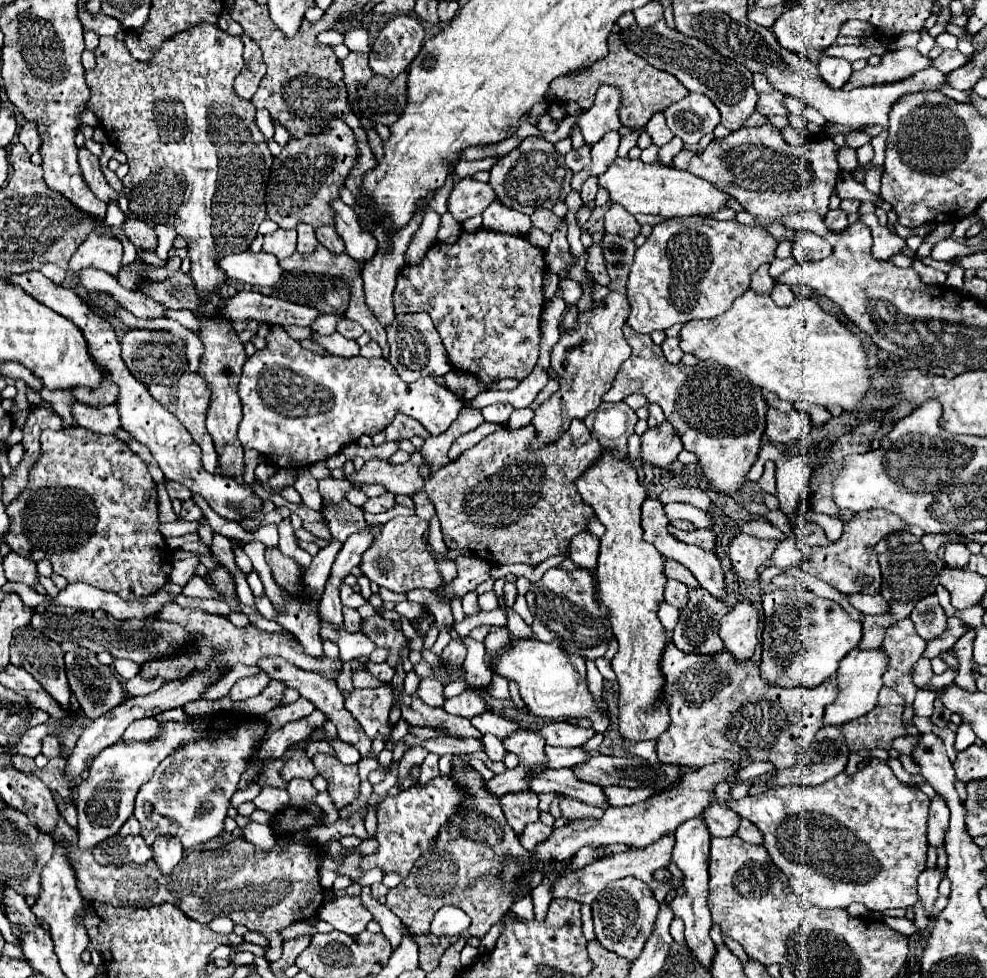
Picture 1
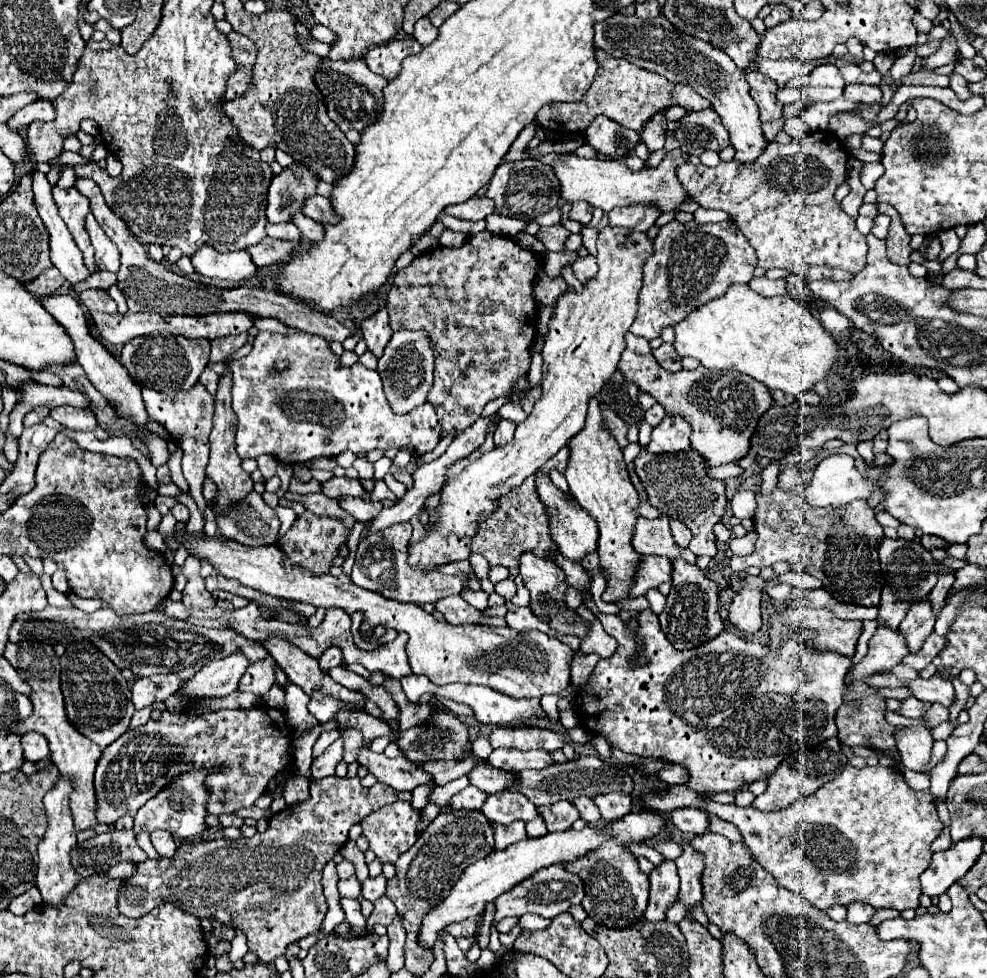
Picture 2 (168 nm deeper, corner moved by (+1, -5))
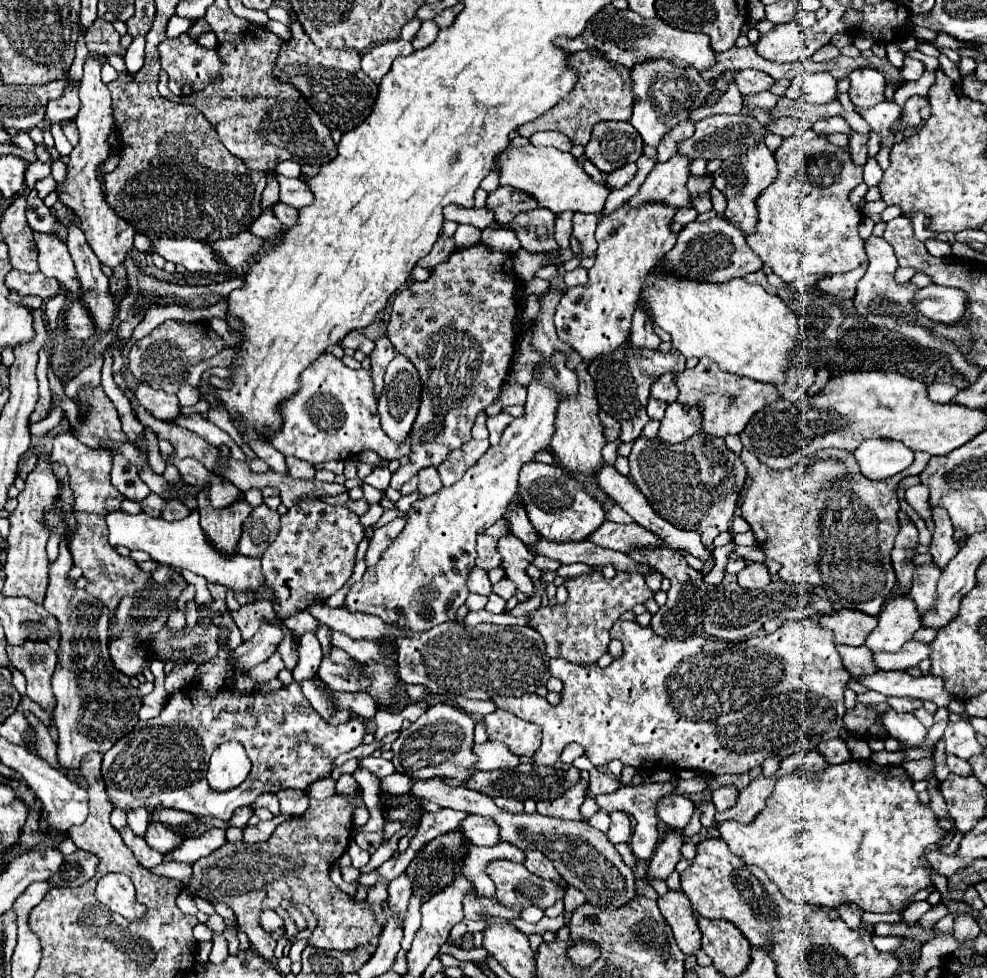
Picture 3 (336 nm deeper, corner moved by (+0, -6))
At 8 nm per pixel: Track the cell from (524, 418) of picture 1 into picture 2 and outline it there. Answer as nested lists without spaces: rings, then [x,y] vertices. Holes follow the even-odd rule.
[[[502,405],[498,413],[502,419],[514,421],[514,423],[522,423],[526,419],[526,411],[522,407],[516,407],[516,405]]]

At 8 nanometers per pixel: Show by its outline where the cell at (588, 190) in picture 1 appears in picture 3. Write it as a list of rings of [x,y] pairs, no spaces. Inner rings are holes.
[[[575,214],[573,216],[573,238],[581,244],[581,256],[595,256],[597,252],[597,242],[593,238],[597,226],[597,216],[595,214]]]

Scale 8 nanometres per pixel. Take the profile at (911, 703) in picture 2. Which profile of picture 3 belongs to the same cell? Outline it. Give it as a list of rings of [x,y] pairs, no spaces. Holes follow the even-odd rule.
[[[893,696],[887,698],[887,704],[891,708],[895,708],[897,712],[913,712],[913,710],[917,710],[917,708],[923,706],[921,700],[913,700],[913,698],[893,698]]]

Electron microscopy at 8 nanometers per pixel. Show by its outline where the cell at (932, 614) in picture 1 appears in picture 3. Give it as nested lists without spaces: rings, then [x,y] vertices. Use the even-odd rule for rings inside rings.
[[[931,506],[931,516],[935,522],[935,532],[929,546],[929,554],[939,564],[939,568],[945,568],[947,562],[959,552],[959,546],[953,542],[953,526],[947,518],[947,512],[943,508]]]

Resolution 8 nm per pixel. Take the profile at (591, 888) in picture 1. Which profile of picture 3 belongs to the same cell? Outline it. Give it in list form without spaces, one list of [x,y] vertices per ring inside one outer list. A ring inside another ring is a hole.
[[[495,860],[485,868],[487,876],[495,882],[499,904],[521,912],[525,906],[537,904],[539,908],[553,906],[563,898],[565,890],[551,880],[543,880],[531,874],[523,864],[511,860]]]

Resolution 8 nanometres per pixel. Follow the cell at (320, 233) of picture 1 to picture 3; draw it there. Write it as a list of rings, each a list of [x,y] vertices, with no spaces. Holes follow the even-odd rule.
[[[277,202],[277,204],[273,206],[273,214],[277,216],[277,220],[279,220],[285,228],[295,226],[295,220],[297,220],[297,210],[295,210],[295,208],[291,208],[291,206],[283,204],[283,202]]]

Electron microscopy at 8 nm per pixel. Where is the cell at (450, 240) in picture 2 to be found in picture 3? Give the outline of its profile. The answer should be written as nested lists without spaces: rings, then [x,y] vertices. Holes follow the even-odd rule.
[[[459,226],[455,232],[457,248],[469,248],[481,242],[481,230],[475,226]]]

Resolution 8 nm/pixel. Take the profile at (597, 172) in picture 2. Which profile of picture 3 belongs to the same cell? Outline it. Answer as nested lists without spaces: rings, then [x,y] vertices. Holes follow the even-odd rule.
[[[533,144],[515,148],[509,146],[497,158],[493,168],[499,174],[499,186],[511,186],[535,198],[541,208],[551,210],[553,214],[561,212],[601,212],[605,198],[609,196],[609,188],[591,180],[585,170],[575,162],[571,152],[561,152],[557,148],[537,148]]]

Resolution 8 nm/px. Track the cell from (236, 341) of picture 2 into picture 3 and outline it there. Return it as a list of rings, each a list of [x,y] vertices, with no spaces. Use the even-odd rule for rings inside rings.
[[[187,383],[180,386],[180,389],[176,396],[178,397],[180,405],[193,406],[199,401],[199,391],[196,387],[192,387]]]

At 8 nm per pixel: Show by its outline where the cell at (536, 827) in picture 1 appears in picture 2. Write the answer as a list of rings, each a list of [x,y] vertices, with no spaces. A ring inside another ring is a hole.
[[[516,821],[512,825],[494,825],[494,831],[496,831],[496,849],[506,849],[508,845],[528,839],[524,821]]]

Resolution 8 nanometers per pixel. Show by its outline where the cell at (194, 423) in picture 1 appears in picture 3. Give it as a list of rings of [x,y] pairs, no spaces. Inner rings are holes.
[[[139,384],[139,388],[135,390],[135,396],[137,396],[139,404],[145,406],[159,420],[169,420],[169,418],[181,416],[179,414],[181,406],[179,406],[179,400],[175,394],[167,394],[163,390],[153,390],[147,384]]]

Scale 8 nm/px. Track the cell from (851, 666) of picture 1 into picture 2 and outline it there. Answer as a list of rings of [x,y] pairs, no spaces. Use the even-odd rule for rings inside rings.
[[[884,625],[876,629],[876,633],[868,641],[868,653],[864,659],[848,671],[846,685],[852,687],[856,681],[864,681],[876,673],[884,673],[898,665],[908,655],[908,647],[904,637],[898,631],[892,631]]]

